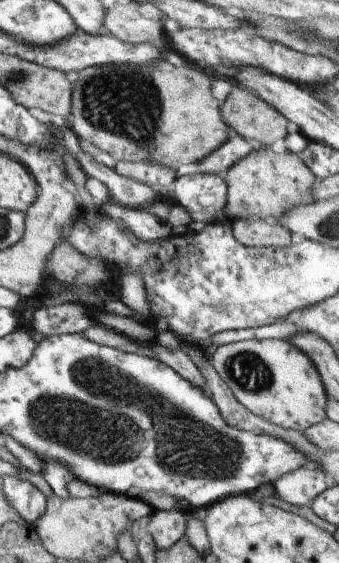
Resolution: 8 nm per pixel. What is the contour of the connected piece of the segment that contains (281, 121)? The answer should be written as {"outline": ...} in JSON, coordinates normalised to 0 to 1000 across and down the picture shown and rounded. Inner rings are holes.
{"outline":[[[681,149],[646,192],[655,215],[678,229],[708,243],[749,247],[779,258],[838,247],[861,231],[855,217],[814,194],[714,153]]]}

